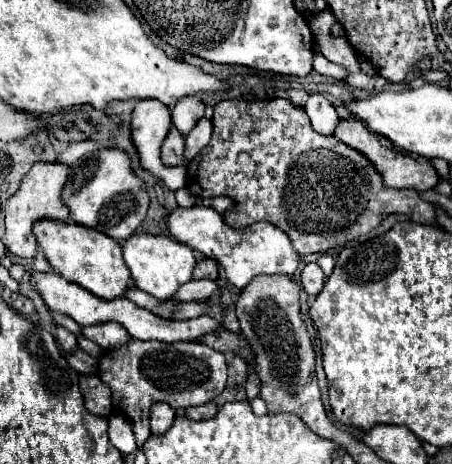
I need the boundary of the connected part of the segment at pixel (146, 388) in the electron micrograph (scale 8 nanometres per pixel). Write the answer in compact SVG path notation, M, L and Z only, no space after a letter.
M129 339L127 347L109 349L103 353L99 361L99 379L111 387L113 397L113 409L125 413L133 423L133 433L137 439L137 447L141 447L147 437L151 436L149 418L149 407L155 401L165 401L173 405L173 409L179 407L197 407L203 403L213 401L223 389L227 381L227 363L223 353L203 345L203 343L159 343L159 341L137 341Z

